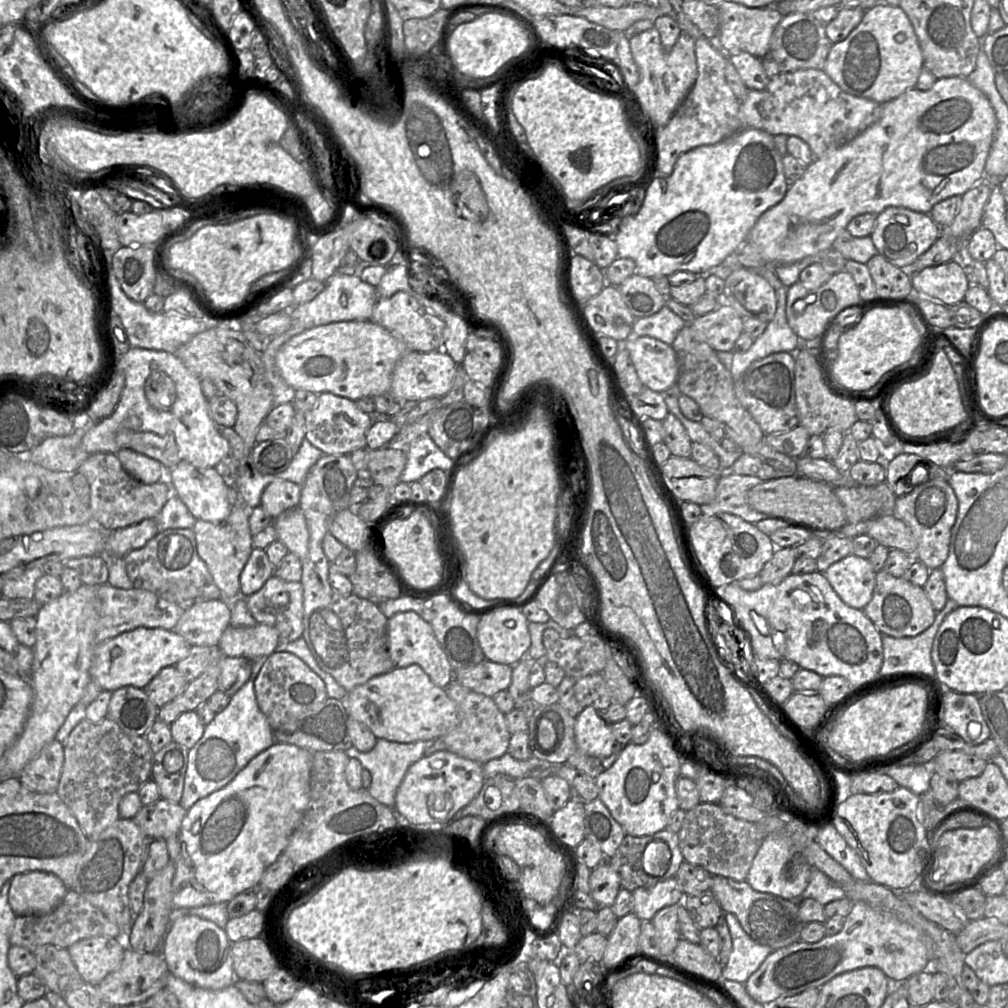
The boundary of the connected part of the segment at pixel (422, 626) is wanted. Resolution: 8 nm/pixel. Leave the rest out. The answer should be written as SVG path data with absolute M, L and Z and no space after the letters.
M413 611L399 612L388 619L388 652L395 668L419 665L431 681L445 689L454 679L451 665L437 641L433 629L422 617Z

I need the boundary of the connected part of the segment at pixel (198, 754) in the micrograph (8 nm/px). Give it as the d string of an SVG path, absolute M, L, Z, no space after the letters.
M266 658L251 661L248 681L231 696L228 706L205 727L200 740L188 752L184 789L179 804L188 811L197 801L225 787L259 753L275 743L273 729L259 709L254 682Z

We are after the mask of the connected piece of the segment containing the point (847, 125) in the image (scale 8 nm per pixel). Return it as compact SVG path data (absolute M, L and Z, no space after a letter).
M817 69L781 72L770 78L765 89L750 89L746 98L740 101L740 118L744 128L762 130L772 136L779 134L797 136L809 145L814 159L819 159L828 150L835 150L846 145L877 122L881 116L881 104L846 93L823 70Z

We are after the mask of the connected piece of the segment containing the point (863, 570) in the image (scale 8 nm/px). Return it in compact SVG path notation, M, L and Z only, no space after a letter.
M850 554L822 573L840 599L850 607L863 610L870 602L876 572L866 558Z

